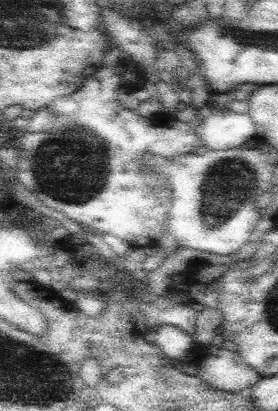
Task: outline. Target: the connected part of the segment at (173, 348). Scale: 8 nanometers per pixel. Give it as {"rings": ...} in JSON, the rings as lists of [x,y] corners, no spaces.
{"rings":[[[159,326],[155,336],[155,342],[159,344],[159,348],[163,350],[163,354],[167,358],[171,358],[177,364],[187,364],[187,360],[191,358],[191,352],[195,350],[195,340],[193,336],[189,336],[187,332],[175,328],[175,326]]]}

